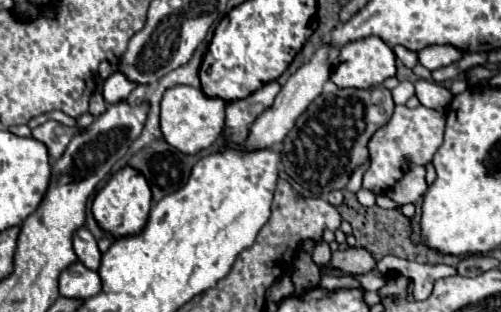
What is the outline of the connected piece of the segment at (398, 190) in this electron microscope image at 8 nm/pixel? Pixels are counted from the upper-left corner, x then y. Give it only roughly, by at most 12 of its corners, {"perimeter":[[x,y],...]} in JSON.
{"perimeter":[[424,166],[412,167],[386,195],[416,203],[428,189]]}

